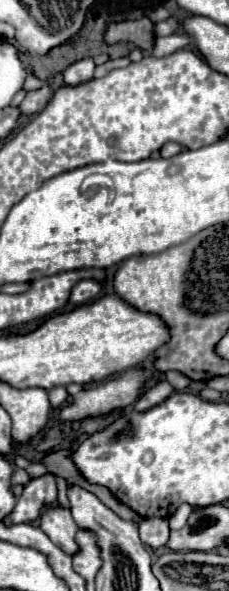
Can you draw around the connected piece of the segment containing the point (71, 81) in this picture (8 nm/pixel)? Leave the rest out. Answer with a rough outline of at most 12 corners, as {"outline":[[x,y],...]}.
{"outline":[[91,57],[63,71],[65,85],[81,85],[93,79]]}

